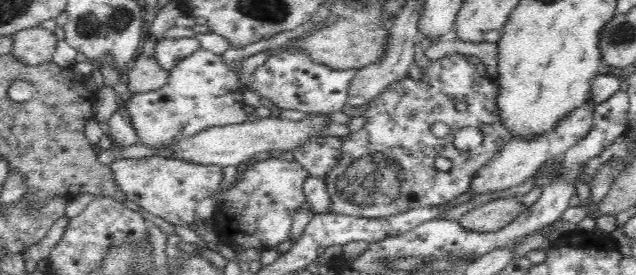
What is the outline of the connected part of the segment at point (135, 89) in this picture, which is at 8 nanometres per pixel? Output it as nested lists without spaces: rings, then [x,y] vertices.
[[[140,54],[125,71],[124,78],[128,81],[130,93],[135,94],[163,87],[169,74],[170,71],[163,69],[154,56],[147,57]]]

